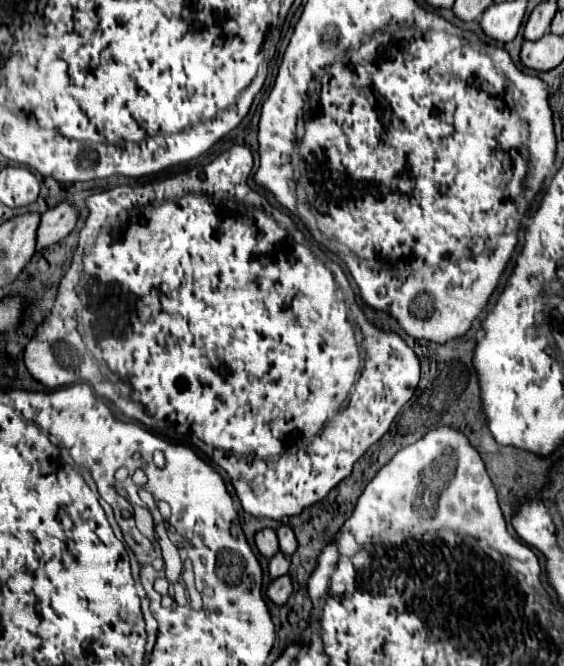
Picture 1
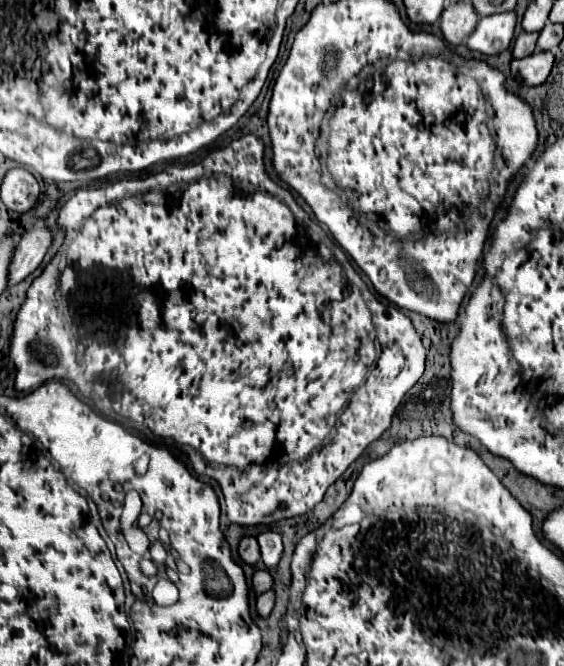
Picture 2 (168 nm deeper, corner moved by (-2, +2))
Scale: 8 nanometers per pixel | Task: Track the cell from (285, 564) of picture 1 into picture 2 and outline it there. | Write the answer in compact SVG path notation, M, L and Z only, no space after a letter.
M257 570L257 572L253 574L253 578L251 578L251 588L253 588L255 594L267 592L271 586L273 586L273 582L271 582L267 570Z

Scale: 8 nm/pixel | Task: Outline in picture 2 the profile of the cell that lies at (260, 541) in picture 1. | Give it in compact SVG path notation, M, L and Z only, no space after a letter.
M245 536L245 538L239 542L237 556L239 556L239 562L241 562L241 564L255 564L255 562L259 560L257 540L255 540L253 536Z

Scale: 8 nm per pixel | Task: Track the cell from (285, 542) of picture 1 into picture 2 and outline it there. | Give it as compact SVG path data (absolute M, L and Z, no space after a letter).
M261 532L261 534L257 534L255 538L257 538L257 544L259 544L261 562L263 562L267 568L277 566L279 558L281 558L281 552L283 552L281 536L275 534L275 532Z

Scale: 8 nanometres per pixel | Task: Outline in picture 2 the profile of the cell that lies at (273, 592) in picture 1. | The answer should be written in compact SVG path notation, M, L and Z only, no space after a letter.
M269 590L269 592L261 594L261 596L257 596L257 600L255 600L255 610L257 610L257 614L259 614L261 618L267 618L267 614L273 610L273 604L275 604L275 600L273 600L273 590Z

